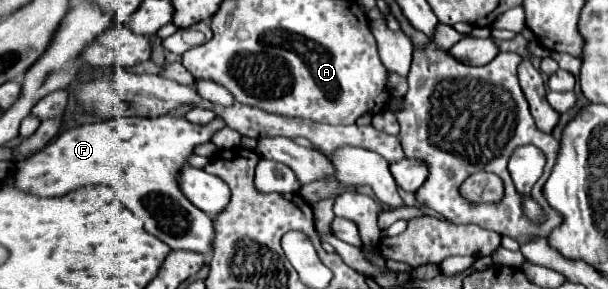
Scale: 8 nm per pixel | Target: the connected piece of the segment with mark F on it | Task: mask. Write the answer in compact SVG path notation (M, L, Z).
M169 115L154 119L108 119L88 125L78 125L56 135L42 151L30 155L18 163L16 187L44 197L60 197L84 185L110 185L116 195L126 203L126 207L144 223L144 229L164 241L170 249L184 249L196 253L212 251L214 241L214 219L204 215L196 205L192 205L186 195L180 191L178 175L188 167L188 157L194 153L194 147L206 143L212 137L212 131L218 131L226 125L220 117L208 125L194 125L184 117Z

